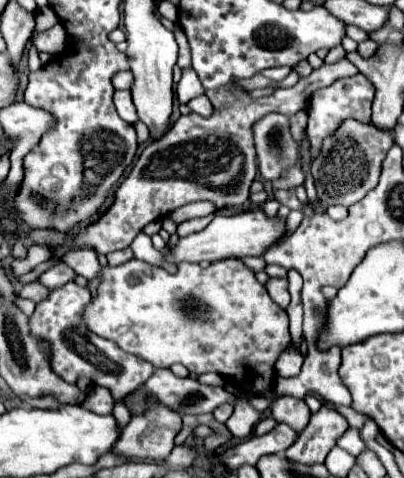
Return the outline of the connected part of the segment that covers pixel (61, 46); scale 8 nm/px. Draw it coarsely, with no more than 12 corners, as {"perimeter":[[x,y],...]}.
{"perimeter":[[62,25],[34,31],[30,39],[38,51],[50,55],[66,49]]}

